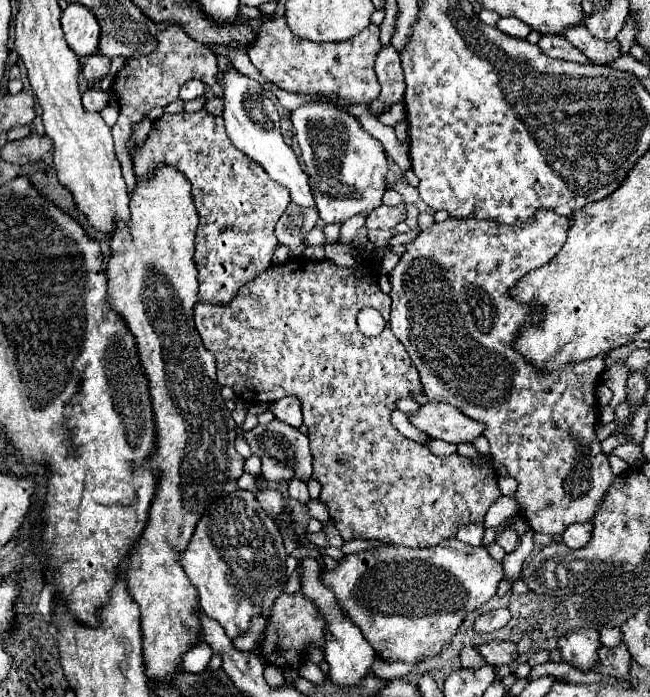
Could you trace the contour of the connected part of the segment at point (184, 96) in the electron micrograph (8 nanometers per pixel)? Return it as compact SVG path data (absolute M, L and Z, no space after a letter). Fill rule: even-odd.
M188 80L180 90L180 100L194 100L204 94L204 84L200 80Z

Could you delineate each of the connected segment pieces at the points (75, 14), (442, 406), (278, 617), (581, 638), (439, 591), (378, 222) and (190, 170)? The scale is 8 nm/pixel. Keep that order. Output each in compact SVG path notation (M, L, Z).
M68 4L62 10L60 16L62 30L66 36L68 46L82 58L90 56L98 50L98 38L100 38L100 26L96 22L96 16L82 4Z
M428 402L408 418L416 428L428 432L432 438L440 438L452 444L474 442L486 428L482 422L464 416L458 408L446 402Z
M302 592L296 594L282 594L272 610L272 616L268 620L264 640L262 640L262 658L266 662L276 664L276 666L288 666L288 668L298 668L302 658L306 656L308 642L316 642L318 648L322 650L324 646L324 618L316 614L318 610L314 608L312 602L308 602Z
M588 628L572 630L558 640L558 652L562 660L582 670L590 670L596 664L598 648L600 648L598 630L588 630Z
M458 538L432 548L382 546L348 554L336 570L322 572L324 584L334 590L346 616L360 626L378 656L408 664L446 648L468 616L468 608L486 604L502 578L502 562L496 562L484 546L468 546Z
M400 204L400 206L380 206L376 208L368 218L366 218L366 228L368 230L374 230L374 228L386 228L386 230L392 230L398 222L404 222L406 220L406 206Z
M204 110L164 114L160 120L154 122L148 140L134 156L136 156L134 158L136 176L140 176L140 180L146 180L148 174L158 164L168 162L192 182L192 196L196 210L200 214L196 246L194 246L196 248L194 262L198 268L198 282L200 282L200 292L198 292L200 302L228 304L232 298L236 298L236 290L240 290L244 284L252 282L258 274L262 274L266 268L272 266L272 256L278 246L278 240L274 236L274 226L278 218L284 214L286 206L290 204L290 194L288 188L274 182L258 162L250 160L246 154L236 150L236 146L232 146L224 130L222 116L214 116Z

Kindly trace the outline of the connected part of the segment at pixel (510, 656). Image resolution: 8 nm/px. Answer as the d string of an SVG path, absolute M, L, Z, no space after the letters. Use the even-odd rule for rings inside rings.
M490 642L490 644L482 644L482 646L476 646L476 650L480 652L480 656L484 658L486 664L492 664L492 666L510 666L514 660L516 660L516 644L514 642Z

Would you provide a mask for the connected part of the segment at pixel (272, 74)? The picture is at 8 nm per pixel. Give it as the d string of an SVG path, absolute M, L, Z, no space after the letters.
M272 18L260 26L256 44L248 50L250 62L260 70L260 74L272 80L278 88L286 92L336 92L354 104L372 102L380 94L380 84L374 72L374 60L380 50L378 26L370 24L366 30L356 34L346 42L306 42L304 38L292 34L286 18Z

